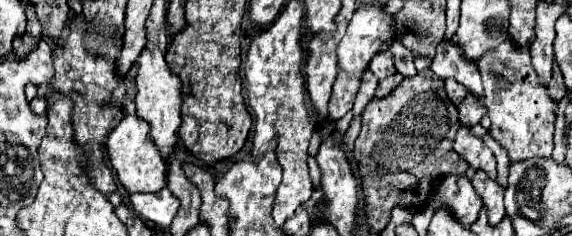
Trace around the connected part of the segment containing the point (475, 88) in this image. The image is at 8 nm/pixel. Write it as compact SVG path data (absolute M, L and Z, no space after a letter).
M440 42L436 48L436 56L432 60L432 66L436 76L448 76L460 82L468 94L472 94L480 104L484 104L484 88L480 80L480 72L476 70L474 64L466 62L460 56L460 48L454 46L452 42Z

